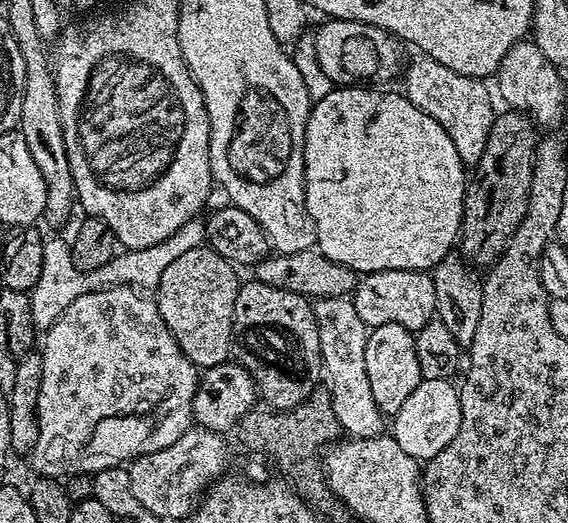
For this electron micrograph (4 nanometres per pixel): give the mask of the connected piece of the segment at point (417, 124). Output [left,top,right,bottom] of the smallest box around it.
[305,86,467,274]

